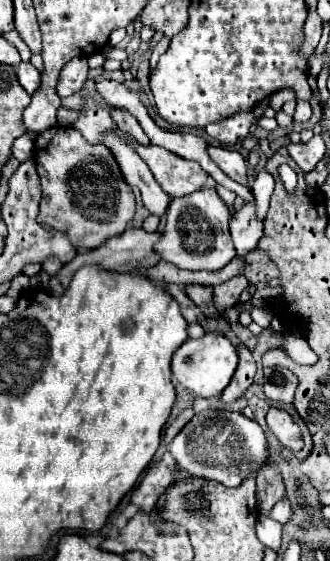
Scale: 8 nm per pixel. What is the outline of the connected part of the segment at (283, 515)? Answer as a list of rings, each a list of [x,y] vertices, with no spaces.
[[[283,499],[283,501],[279,501],[271,511],[269,511],[269,517],[273,519],[273,521],[279,521],[279,523],[289,523],[291,521],[291,503],[289,503],[289,499]]]

